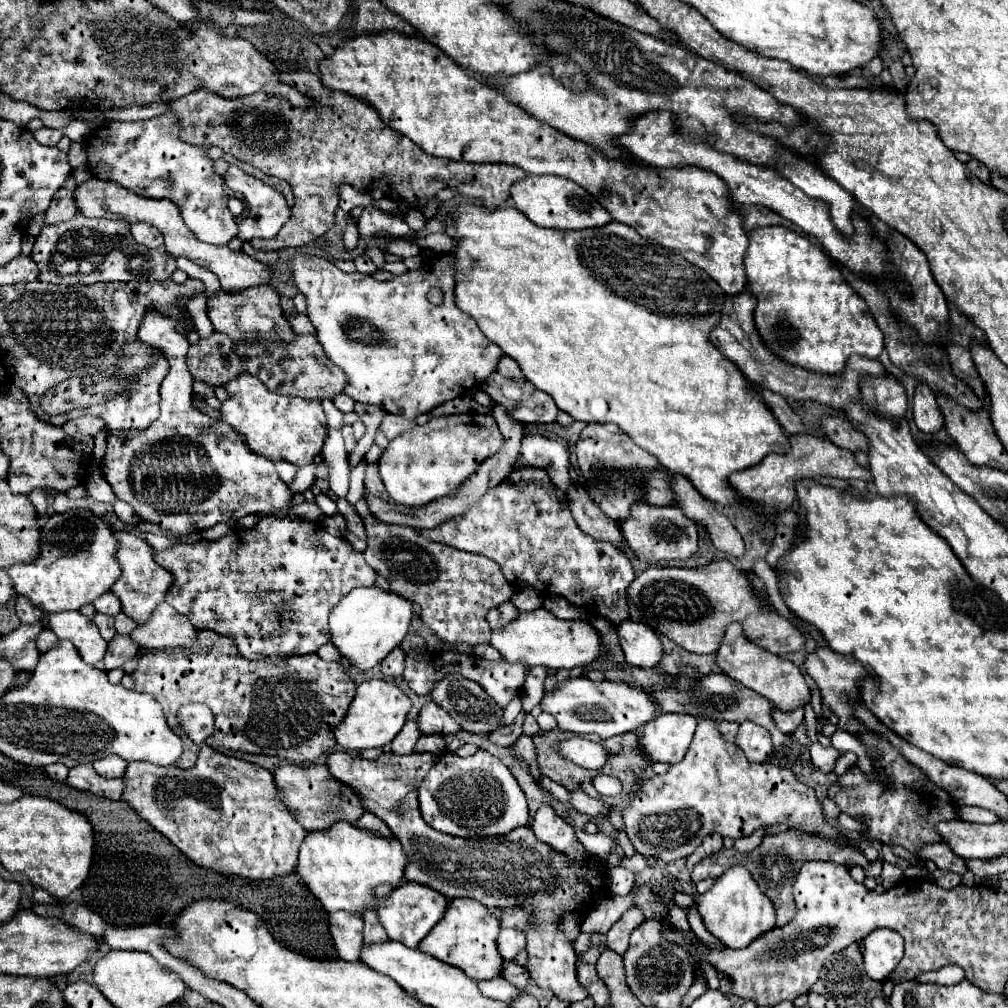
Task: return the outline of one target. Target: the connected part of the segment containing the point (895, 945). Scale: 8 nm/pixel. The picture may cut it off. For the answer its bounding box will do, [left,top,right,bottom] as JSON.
[863,928,903,980]

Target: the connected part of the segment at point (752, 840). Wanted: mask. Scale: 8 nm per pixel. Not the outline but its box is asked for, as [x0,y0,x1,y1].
[735,826,770,853]

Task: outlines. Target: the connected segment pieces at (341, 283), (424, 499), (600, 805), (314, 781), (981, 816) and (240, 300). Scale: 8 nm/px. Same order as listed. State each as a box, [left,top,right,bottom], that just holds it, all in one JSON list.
[[291,254,505,420],[379,414,503,506],[571,792,611,818],[273,764,365,832],[957,808,999,824],[209,286,295,342]]

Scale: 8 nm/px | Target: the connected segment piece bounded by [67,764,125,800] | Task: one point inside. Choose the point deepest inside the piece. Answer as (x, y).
(82, 777)

